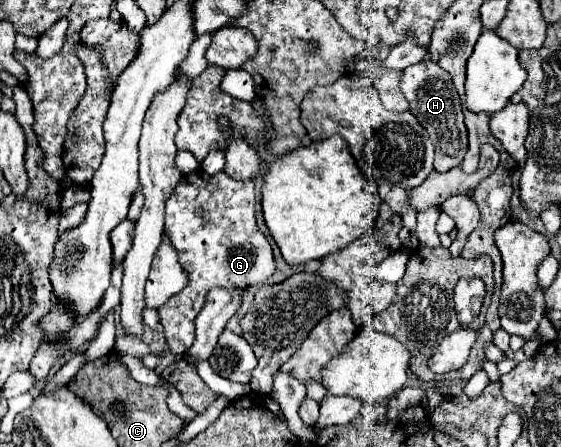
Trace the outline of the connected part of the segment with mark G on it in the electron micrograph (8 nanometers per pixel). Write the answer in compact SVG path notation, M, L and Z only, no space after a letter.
M195 172L191 176L185 176L177 184L177 188L167 200L165 236L169 238L171 246L177 250L179 264L189 274L189 284L159 308L159 318L165 328L169 350L177 356L183 356L189 350L189 346L195 342L195 318L205 304L207 292L215 286L227 290L241 288L245 292L255 284L265 284L275 274L275 260L267 236L257 226L253 182L237 182L229 178L225 172L217 172L215 176L207 176L205 172Z

